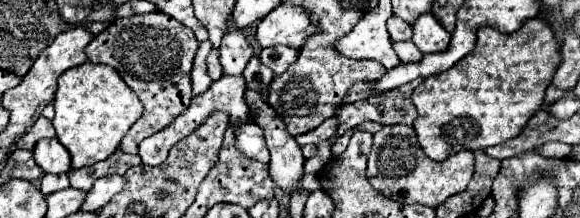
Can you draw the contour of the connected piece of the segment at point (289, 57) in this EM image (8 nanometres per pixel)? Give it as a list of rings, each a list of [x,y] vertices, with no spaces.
[[[269,46],[261,50],[261,62],[269,66],[275,76],[283,74],[299,56],[297,48],[287,48],[287,46]]]

